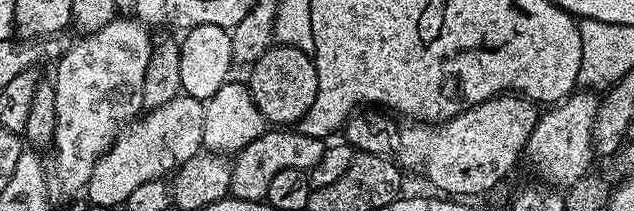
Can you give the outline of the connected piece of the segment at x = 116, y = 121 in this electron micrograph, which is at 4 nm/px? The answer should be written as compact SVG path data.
M116 17L112 23L105 25L105 29L94 31L91 35L83 35L80 38L80 43L72 42L68 46L67 52L62 55L54 64L53 82L55 84L55 100L57 101L57 123L55 125L55 137L53 140L53 148L55 147L55 160L52 161L51 167L59 174L59 179L63 182L63 187L67 191L82 192L86 188L90 180L90 174L94 171L94 166L104 154L106 154L114 141L118 138L120 131L125 128L132 120L140 117L144 110L143 105L143 90L145 89L145 69L149 66L149 57L153 46L153 35L147 32L147 27L143 23L138 23L137 20L131 19L135 17Z

